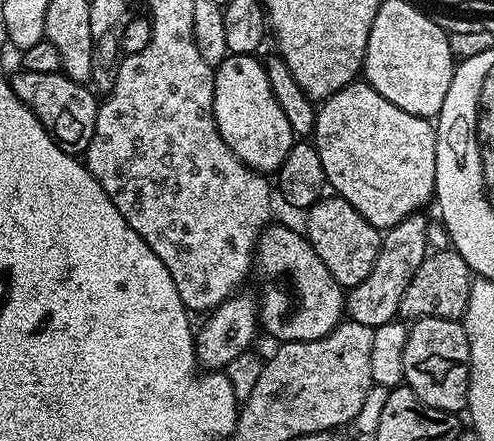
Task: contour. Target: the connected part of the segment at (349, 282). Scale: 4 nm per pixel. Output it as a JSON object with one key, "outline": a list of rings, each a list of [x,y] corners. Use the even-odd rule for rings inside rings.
{"outline":[[[325,196],[313,204],[307,211],[308,242],[318,252],[318,260],[330,268],[330,276],[342,288],[351,288],[362,284],[366,276],[370,276],[370,268],[374,268],[374,260],[378,260],[380,251],[381,231],[371,226],[365,218],[351,206],[345,198]]]}

